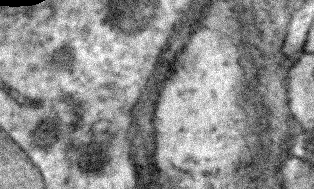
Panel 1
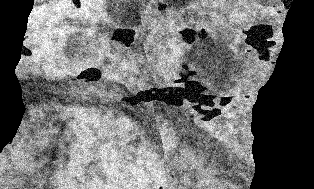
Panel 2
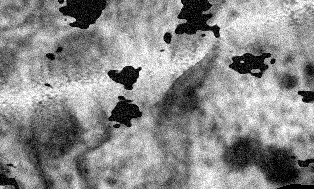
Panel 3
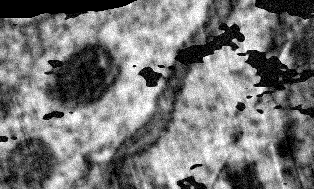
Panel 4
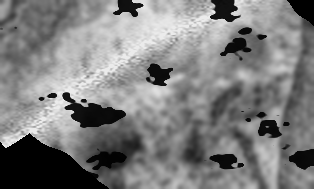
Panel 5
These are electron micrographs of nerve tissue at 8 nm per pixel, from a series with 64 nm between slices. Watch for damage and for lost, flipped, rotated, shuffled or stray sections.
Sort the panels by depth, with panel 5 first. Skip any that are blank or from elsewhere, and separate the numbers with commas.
5, 1, 2, 3, 4

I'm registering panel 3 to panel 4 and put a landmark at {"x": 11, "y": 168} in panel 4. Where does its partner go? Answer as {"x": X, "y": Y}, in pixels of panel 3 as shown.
{"x": 33, "y": 129}

